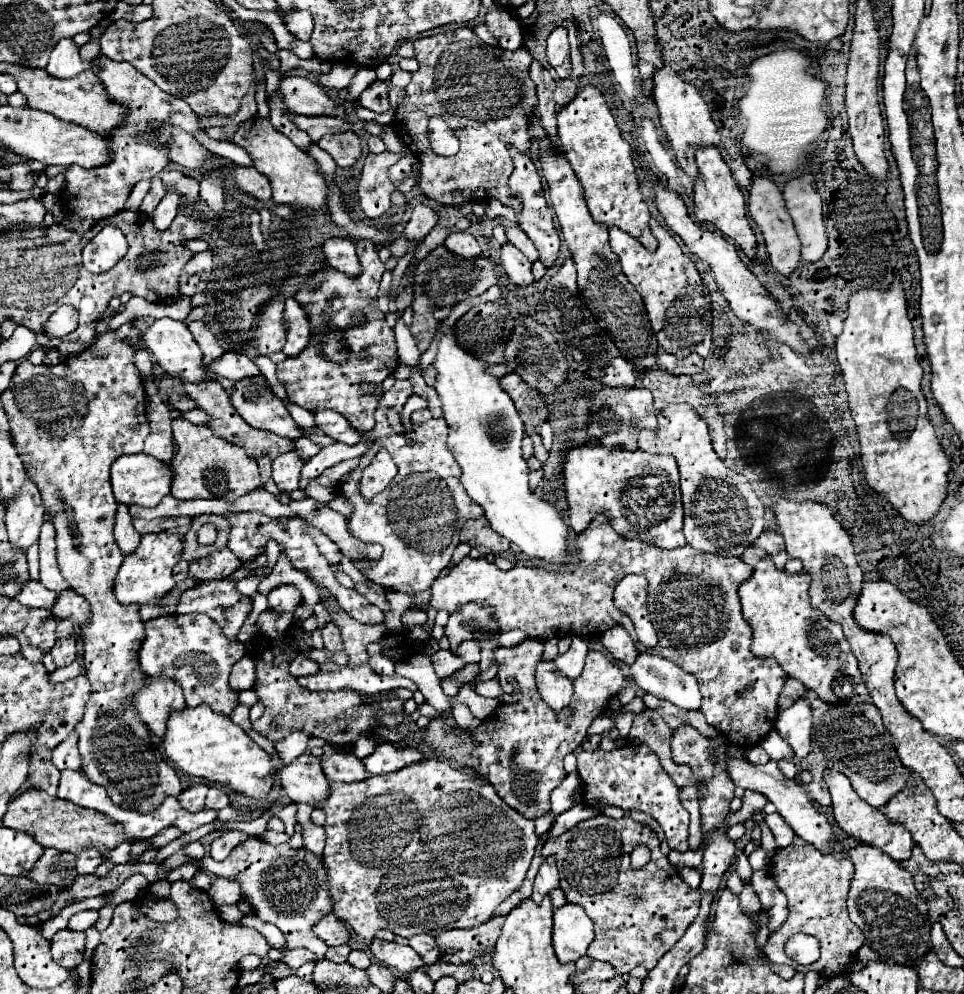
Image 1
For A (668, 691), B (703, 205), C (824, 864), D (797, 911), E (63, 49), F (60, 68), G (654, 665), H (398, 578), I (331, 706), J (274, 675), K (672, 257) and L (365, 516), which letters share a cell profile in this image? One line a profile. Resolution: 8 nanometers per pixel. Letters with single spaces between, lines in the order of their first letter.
A G
B
C D
E F
H L
I J
K

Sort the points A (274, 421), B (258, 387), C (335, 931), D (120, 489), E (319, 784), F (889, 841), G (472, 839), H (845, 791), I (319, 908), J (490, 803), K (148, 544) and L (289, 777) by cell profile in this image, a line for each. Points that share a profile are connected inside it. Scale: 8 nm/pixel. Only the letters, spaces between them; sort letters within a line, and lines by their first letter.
A B
C
D
E L
F H
G J
I
K

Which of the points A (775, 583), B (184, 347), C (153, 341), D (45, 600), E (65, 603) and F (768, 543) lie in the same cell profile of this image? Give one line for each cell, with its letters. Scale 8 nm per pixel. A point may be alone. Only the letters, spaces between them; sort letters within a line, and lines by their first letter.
A
B C
D
E
F

